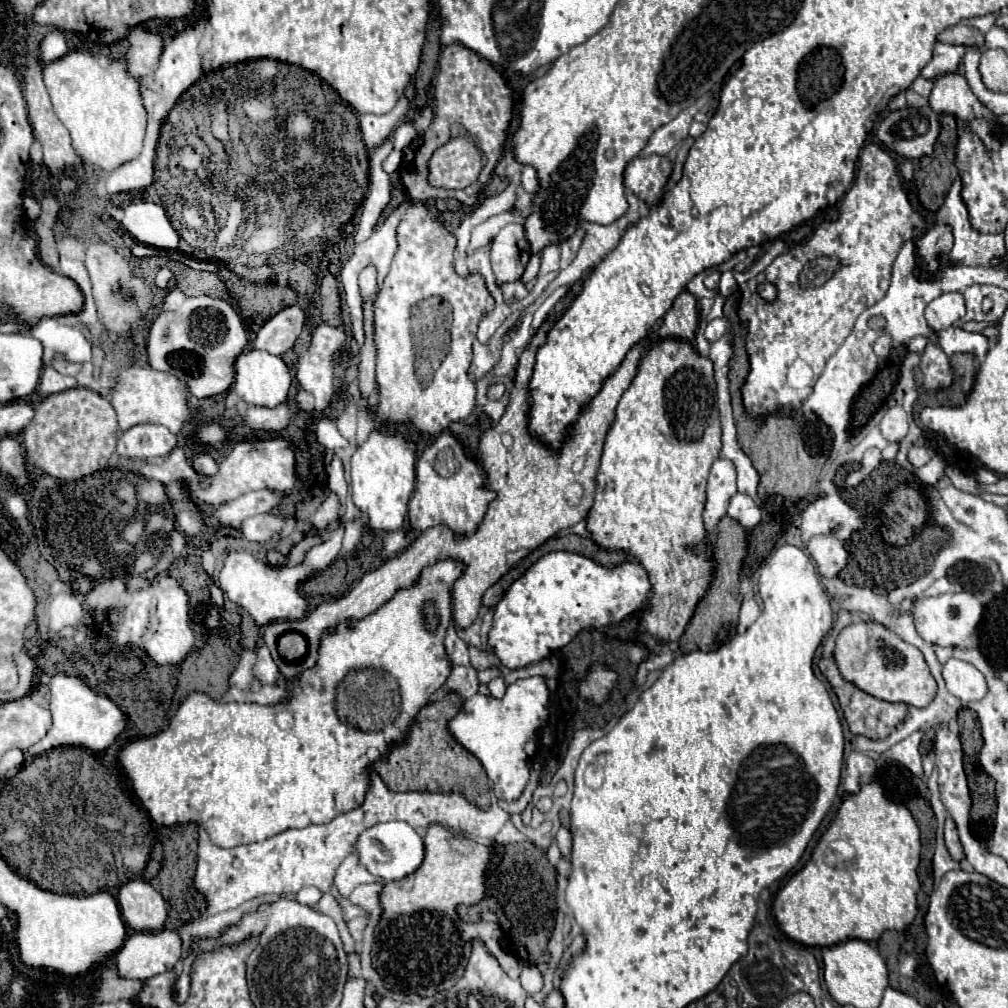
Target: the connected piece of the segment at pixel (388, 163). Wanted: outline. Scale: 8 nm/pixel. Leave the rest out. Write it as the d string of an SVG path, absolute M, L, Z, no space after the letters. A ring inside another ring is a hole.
M394 148L385 160L383 168L388 174L393 175L398 170L398 167L402 162L402 152L403 150L396 150L396 148Z

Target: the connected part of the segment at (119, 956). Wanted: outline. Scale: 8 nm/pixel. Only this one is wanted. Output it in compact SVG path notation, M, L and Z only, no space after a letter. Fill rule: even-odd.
M174 930L136 932L126 938L114 956L120 978L148 980L164 970L172 970L180 960L180 936Z

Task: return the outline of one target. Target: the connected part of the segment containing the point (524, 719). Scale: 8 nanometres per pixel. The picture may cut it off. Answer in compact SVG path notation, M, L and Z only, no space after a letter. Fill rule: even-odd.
M532 676L510 684L500 700L494 696L474 694L470 700L464 700L460 712L450 718L448 732L458 744L462 744L462 748L480 760L492 780L496 798L512 802L522 796L530 780L530 760L540 742L540 730L548 722L548 700L550 690L546 678Z

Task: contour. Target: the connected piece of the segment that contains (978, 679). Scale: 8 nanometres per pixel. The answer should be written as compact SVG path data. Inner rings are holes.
M952 658L944 664L942 676L946 680L948 692L960 698L962 702L980 700L982 696L986 696L986 678L970 662Z

